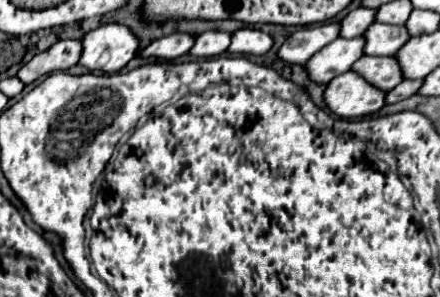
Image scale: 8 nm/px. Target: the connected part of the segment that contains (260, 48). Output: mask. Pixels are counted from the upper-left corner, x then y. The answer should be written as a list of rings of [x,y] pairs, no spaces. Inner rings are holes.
[[[241,28],[231,34],[231,44],[227,48],[229,54],[241,54],[241,56],[261,56],[273,48],[273,38],[265,32],[253,30],[253,28]]]

